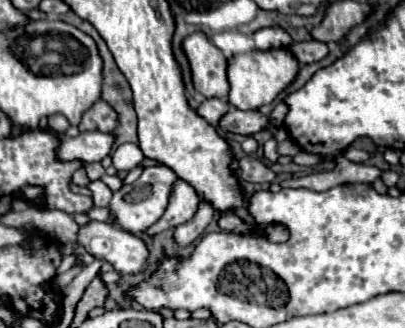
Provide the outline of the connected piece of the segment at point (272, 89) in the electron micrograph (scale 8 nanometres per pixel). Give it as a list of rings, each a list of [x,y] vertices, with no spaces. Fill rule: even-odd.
[[[277,47],[277,49],[267,49],[267,51],[255,49],[249,53],[233,55],[227,67],[227,77],[231,83],[229,103],[243,111],[269,105],[283,89],[287,89],[295,81],[297,73],[299,73],[299,61],[293,55],[293,51],[287,47]]]

